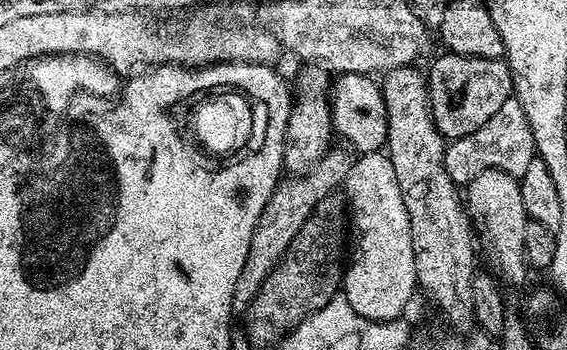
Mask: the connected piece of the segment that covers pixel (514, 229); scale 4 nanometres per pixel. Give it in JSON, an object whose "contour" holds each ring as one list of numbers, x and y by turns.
{"contour":[[488,169,478,175,476,182,467,183,464,187,464,206,469,216,477,226,478,223,482,226,495,261,502,266,503,273,510,279,524,278,525,269,527,270,524,266,524,252,528,220,518,184,519,180,515,176]]}

